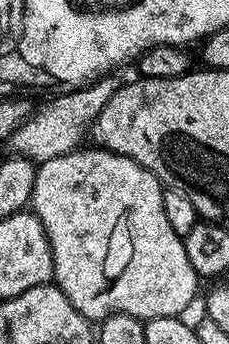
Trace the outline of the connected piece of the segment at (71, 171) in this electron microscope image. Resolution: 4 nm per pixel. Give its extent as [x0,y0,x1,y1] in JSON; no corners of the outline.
[32,148,200,320]

